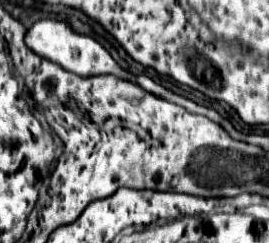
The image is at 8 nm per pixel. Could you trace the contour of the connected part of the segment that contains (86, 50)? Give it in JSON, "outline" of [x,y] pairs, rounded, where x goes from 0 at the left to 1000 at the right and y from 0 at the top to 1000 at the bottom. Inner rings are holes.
{"outline":[[[216,78],[134,86],[97,136],[97,185],[149,235],[216,259],[223,276],[283,309],[320,317],[320,309],[364,309],[364,300],[416,300],[454,325],[476,325],[476,292],[461,292],[364,169],[320,144],[297,144],[253,86],[216,86]]]}

